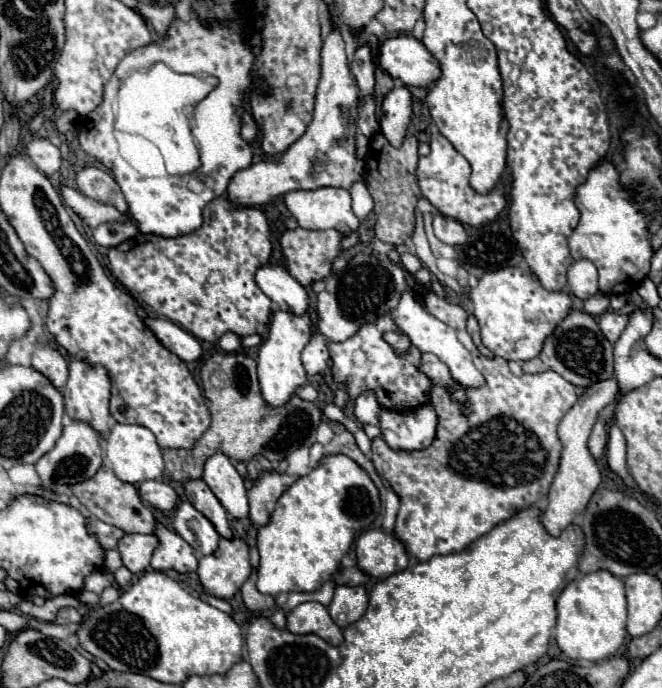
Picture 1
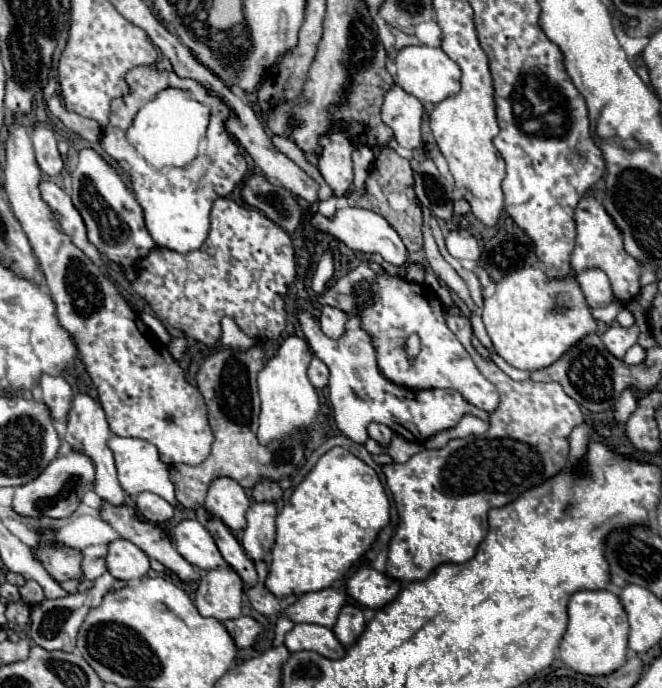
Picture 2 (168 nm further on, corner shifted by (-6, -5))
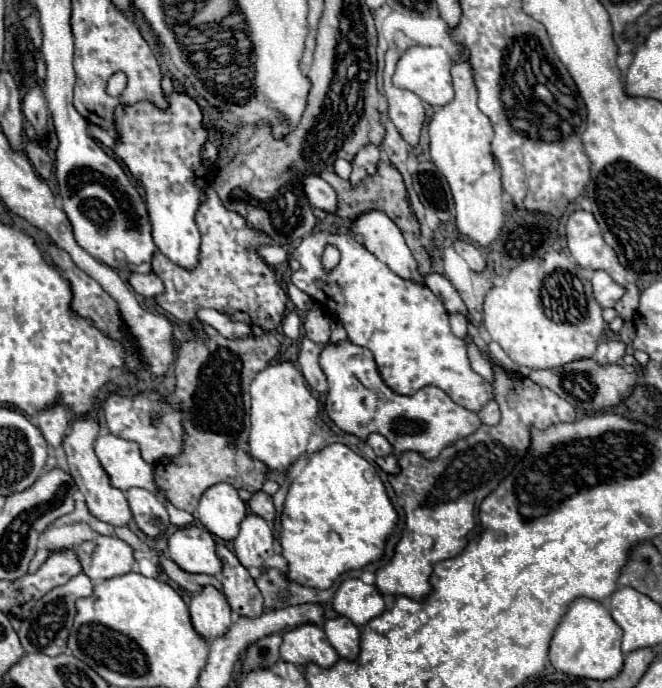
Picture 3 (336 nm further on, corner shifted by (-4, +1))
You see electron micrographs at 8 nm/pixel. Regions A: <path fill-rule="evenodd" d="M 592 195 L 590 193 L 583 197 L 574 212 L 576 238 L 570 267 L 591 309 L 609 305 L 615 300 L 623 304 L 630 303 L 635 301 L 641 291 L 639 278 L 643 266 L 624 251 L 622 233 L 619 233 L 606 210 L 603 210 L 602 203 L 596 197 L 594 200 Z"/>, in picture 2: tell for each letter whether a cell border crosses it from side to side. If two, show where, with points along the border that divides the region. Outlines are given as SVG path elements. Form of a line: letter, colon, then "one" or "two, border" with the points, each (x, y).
A: two, border (575, 275), (583, 269), (599, 268), (609, 280), (611, 291), (616, 299)

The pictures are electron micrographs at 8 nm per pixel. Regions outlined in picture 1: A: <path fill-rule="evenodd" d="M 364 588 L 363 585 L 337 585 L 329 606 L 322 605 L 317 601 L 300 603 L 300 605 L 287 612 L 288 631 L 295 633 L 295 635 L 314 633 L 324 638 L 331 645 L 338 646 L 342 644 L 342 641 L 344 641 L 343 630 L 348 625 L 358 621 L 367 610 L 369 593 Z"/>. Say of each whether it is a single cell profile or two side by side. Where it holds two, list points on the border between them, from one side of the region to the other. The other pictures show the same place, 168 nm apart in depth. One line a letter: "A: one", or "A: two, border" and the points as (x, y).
A: two, border (327, 606), (331, 619), (342, 630)

